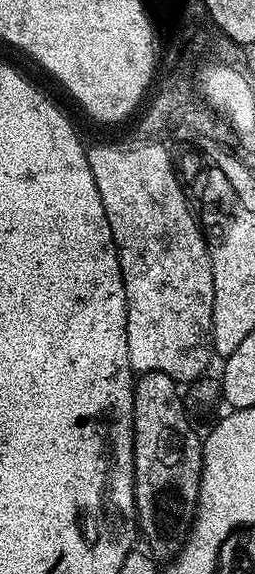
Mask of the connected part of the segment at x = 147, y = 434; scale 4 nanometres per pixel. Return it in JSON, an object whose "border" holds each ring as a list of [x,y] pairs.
{"border":[[[147,371],[136,378],[133,397],[137,525],[143,529],[161,529],[159,535],[163,535],[173,523],[173,513],[177,517],[177,505],[181,503],[181,535],[173,535],[173,551],[177,555],[191,533],[195,508],[199,505],[199,484],[203,481],[201,435],[191,428],[192,420],[179,387],[180,384],[165,373]]]}

